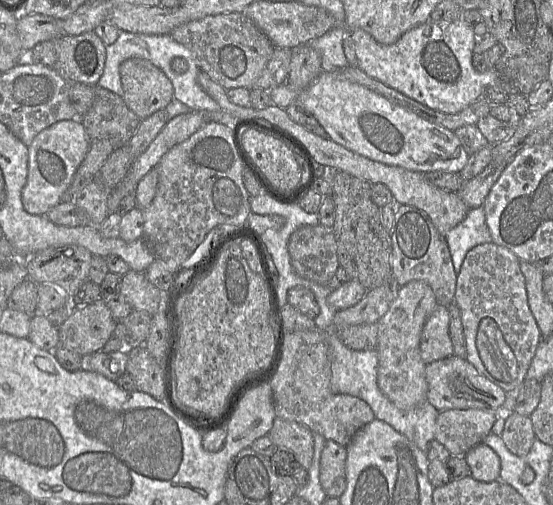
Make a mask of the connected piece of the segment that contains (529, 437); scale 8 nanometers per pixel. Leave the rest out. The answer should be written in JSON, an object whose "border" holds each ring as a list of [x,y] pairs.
{"border":[[[513,411],[505,419],[500,436],[508,450],[519,456],[528,453],[536,438],[531,418]]]}

